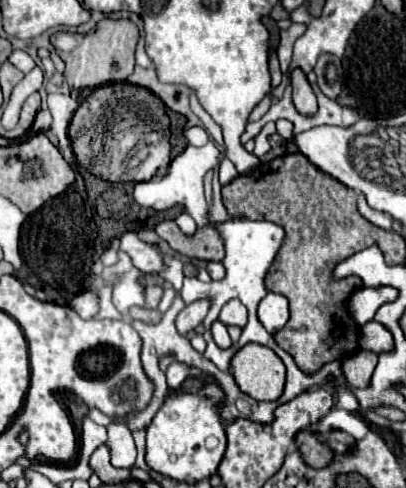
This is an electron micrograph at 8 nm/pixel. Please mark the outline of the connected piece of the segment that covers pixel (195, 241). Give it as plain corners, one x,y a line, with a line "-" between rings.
164,220
156,226
156,234
182,256
206,262
222,262
224,258
222,236
214,226
202,226
192,236
186,236
174,220

